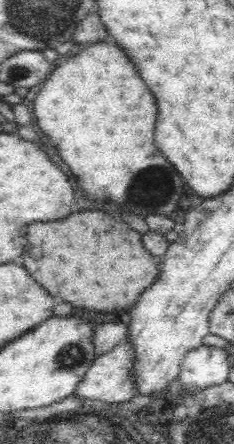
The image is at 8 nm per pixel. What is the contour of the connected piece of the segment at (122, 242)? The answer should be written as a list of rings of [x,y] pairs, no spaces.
[[[99,210],[77,212],[59,222],[33,222],[27,226],[27,256],[23,262],[27,272],[51,296],[57,296],[79,308],[107,310],[107,306],[109,306],[109,310],[113,310],[119,306],[135,304],[137,296],[141,294],[139,290],[145,290],[157,278],[159,262],[161,262],[161,258],[151,256],[143,248],[139,232],[131,230],[125,222],[119,222]]]

